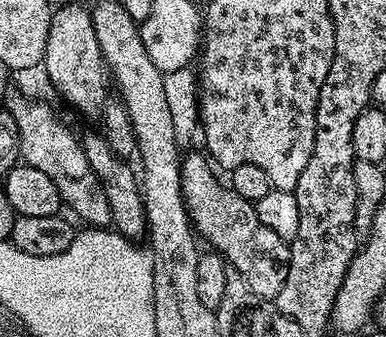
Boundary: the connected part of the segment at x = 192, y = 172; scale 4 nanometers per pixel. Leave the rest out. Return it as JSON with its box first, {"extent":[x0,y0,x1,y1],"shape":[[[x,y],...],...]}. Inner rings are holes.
{"extent":[180,153,289,299],"shape":[[[192,153],[189,157],[187,154],[180,166],[180,191],[193,230],[203,240],[205,237],[215,252],[224,256],[224,260],[239,273],[254,295],[275,299],[288,270],[289,242],[283,241],[274,235],[274,231],[270,231],[270,227],[262,224],[256,214],[255,204],[242,199],[225,182],[223,185],[212,174],[213,166],[209,158],[200,153]]]}

